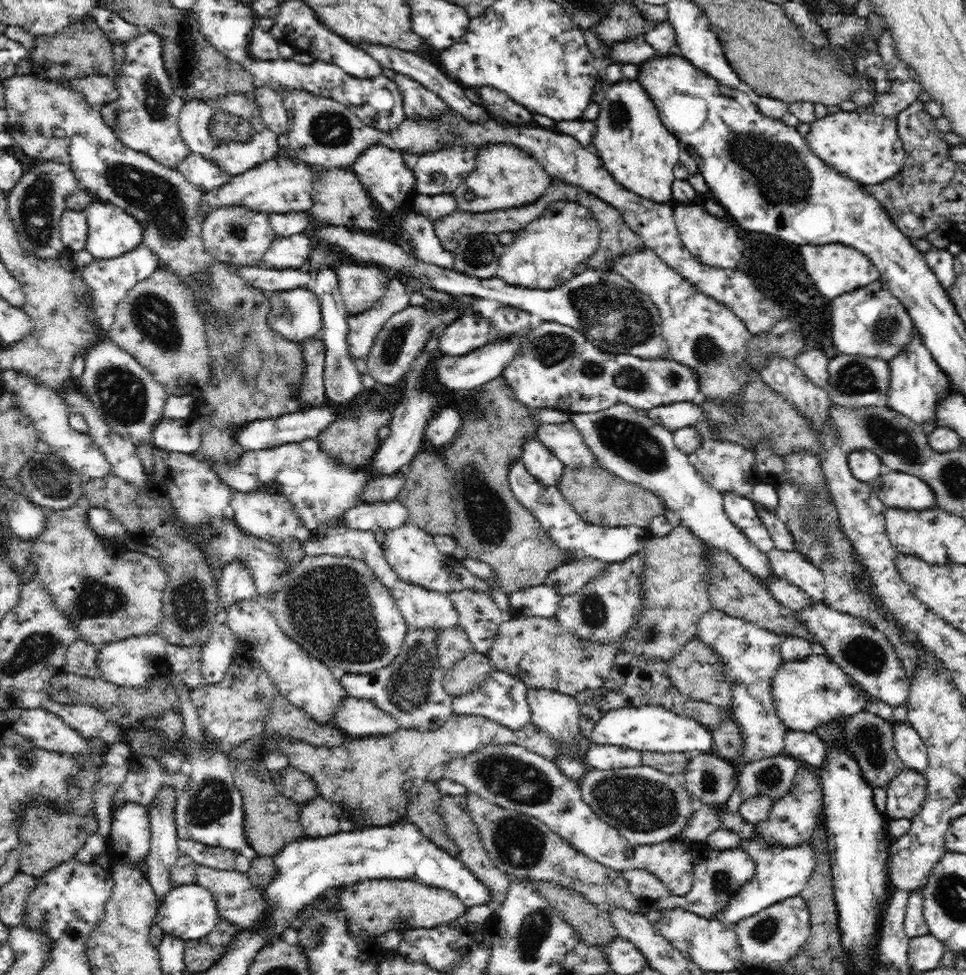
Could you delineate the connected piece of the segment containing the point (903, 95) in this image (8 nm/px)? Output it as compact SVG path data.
M883 31L878 41L878 53L882 57L884 67L886 67L888 90L887 92L875 93L877 100L875 105L871 107L845 107L843 110L834 114L827 114L823 118L816 119L805 130L806 143L810 145L810 150L822 159L834 171L862 183L865 186L880 184L884 180L888 180L892 176L896 176L906 160L906 151L903 148L903 142L897 131L897 116L913 103L921 93L922 87L914 78L911 78L910 70L900 62L898 53L894 52L894 39L890 40L890 31Z

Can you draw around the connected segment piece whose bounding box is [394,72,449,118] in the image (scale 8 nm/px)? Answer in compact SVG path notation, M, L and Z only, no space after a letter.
M400 72L395 74L395 83L402 95L405 118L442 116L449 106L425 85Z

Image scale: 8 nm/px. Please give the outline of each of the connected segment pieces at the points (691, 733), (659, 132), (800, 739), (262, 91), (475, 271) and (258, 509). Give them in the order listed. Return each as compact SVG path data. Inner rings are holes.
M658 705L640 706L640 708L616 708L610 710L596 722L592 732L588 736L592 745L617 745L630 748L636 751L656 753L678 753L692 755L692 750L700 750L706 753L712 746L712 734L706 726L700 725L697 721L690 720L686 715L674 714Z
M634 79L610 85L599 107L598 118L593 120L596 132L591 148L602 159L604 169L622 187L642 199L673 205L673 168L679 162L682 144L661 121L658 109L642 83Z
M790 730L785 736L785 755L813 767L822 768L827 762L827 748L828 745L814 733Z
M257 83L256 95L261 119L272 132L284 135L288 131L289 112L286 112L281 93L270 87Z
M493 233L465 236L453 252L453 269L480 279L497 277L497 265L505 248Z
M268 490L234 491L229 506L231 517L245 532L253 533L270 544L280 544L284 540L291 540L292 537L293 540L300 540L303 543L312 535L312 532L302 527L298 515L294 514L294 507L286 500L286 495L271 495Z

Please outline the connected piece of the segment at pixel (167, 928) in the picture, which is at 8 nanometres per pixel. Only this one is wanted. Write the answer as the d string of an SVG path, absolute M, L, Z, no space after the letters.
M194 882L175 886L167 892L160 902L155 918L155 923L163 933L176 936L186 942L198 940L212 932L220 916L214 895Z

